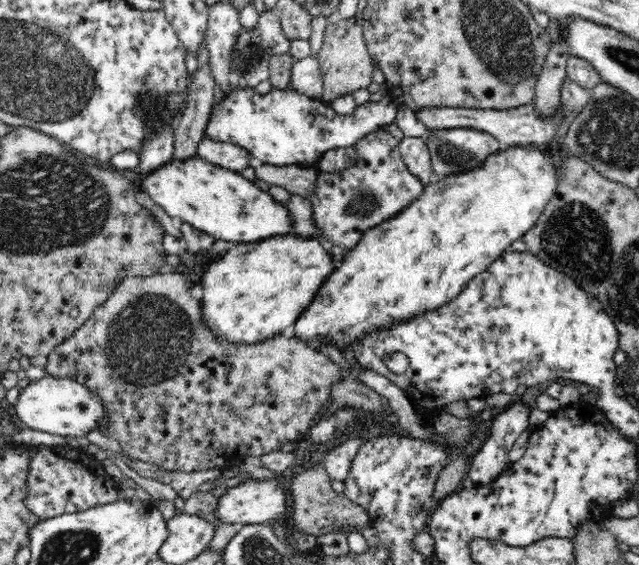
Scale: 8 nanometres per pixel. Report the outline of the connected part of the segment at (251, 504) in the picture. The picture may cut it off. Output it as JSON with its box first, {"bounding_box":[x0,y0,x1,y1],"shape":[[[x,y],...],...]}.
{"bounding_box":[212,478,286,527],"shape":[[[276,478],[266,481],[246,479],[245,482],[228,488],[226,493],[218,498],[218,506],[212,513],[218,523],[233,524],[237,527],[250,523],[270,523],[286,517],[286,493]]]}

